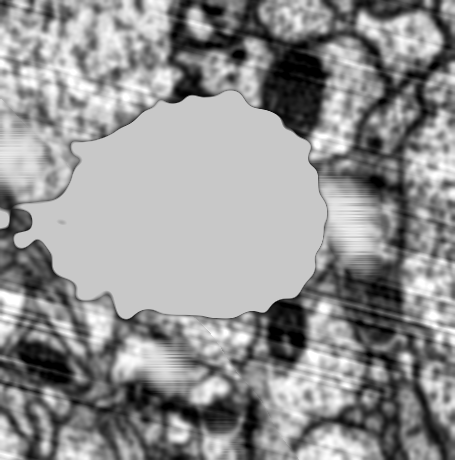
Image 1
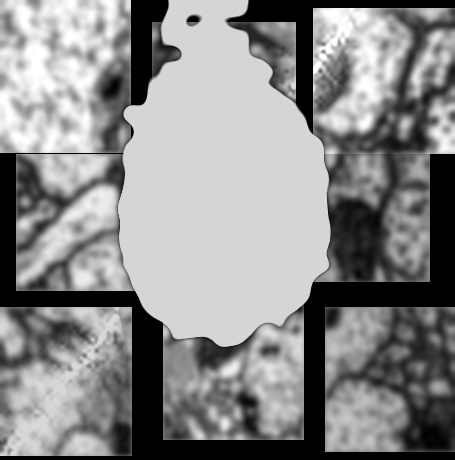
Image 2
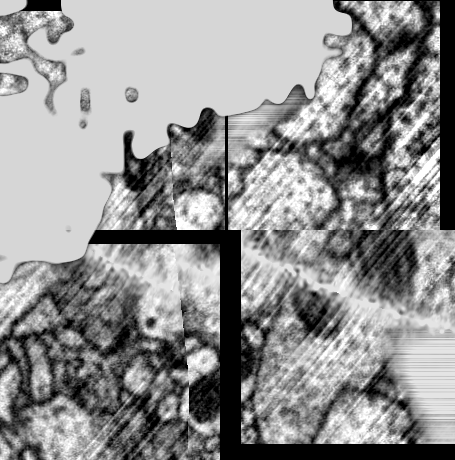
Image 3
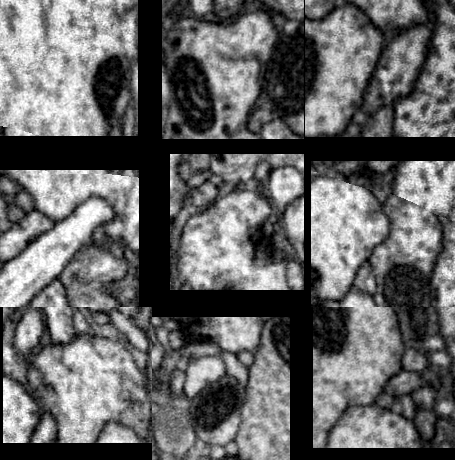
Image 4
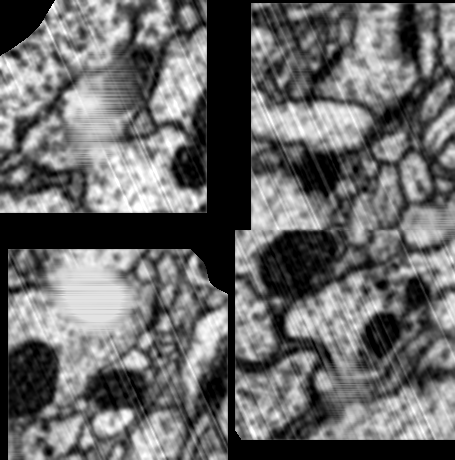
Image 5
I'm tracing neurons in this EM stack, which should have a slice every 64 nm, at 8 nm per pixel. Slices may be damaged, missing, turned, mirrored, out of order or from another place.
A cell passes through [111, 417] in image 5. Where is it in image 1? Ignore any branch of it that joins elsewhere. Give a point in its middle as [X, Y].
[201, 396]

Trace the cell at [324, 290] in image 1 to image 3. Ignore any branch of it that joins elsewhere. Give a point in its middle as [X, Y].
[340, 243]

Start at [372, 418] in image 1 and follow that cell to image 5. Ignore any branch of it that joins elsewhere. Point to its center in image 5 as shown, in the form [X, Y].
[23, 260]

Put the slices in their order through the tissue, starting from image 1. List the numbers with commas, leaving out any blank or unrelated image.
1, 3, 4, 2, 5

